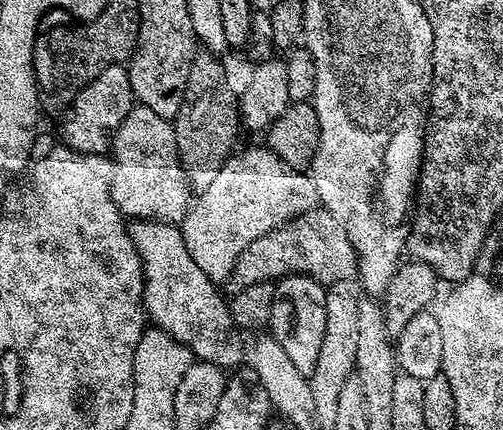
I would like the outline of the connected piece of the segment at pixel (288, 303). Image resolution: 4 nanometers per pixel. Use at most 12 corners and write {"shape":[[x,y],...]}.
{"shape":[[277,283],[269,333],[305,378],[324,344],[327,287]]}

